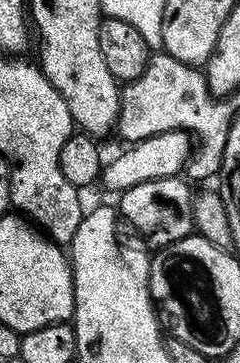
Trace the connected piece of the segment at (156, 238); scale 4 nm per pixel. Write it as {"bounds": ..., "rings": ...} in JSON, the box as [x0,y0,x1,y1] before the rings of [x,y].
{"bounds":[119,175,194,249],"rings":[[[179,175],[130,186],[126,191],[119,193],[119,215],[123,219],[125,216],[153,244],[153,249],[167,248],[169,244],[193,235],[192,201],[194,192],[191,192],[188,187],[190,187],[189,181]]]}

